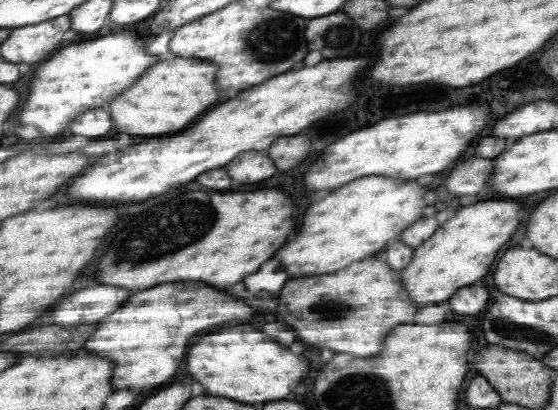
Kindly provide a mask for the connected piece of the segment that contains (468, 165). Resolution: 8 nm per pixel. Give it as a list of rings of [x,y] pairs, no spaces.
[[[471,158],[461,160],[457,168],[453,168],[445,180],[445,190],[453,196],[473,196],[479,194],[483,188],[487,188],[489,172],[493,170],[493,162],[485,158]]]

